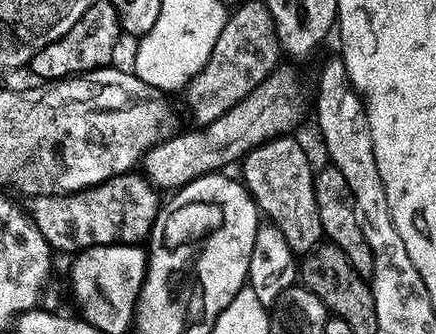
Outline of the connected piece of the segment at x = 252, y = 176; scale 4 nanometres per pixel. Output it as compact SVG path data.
M280 135L248 150L241 158L241 180L260 214L275 225L281 235L285 235L285 243L289 243L292 253L305 255L324 240L324 235L315 198L316 170L311 169L311 161L302 143L293 138L291 135Z

